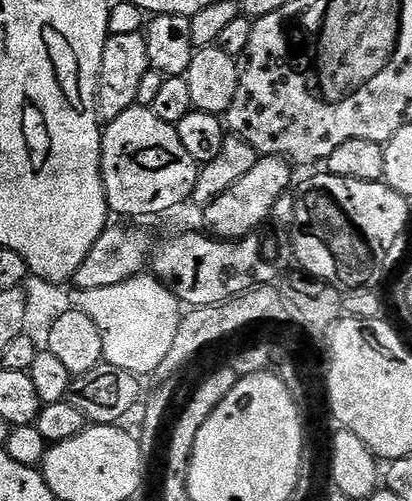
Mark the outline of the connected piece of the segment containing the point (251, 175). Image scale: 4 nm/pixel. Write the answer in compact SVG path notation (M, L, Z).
M261 156L255 166L251 166L251 170L243 174L243 178L239 178L239 182L235 182L226 192L216 196L210 204L204 205L204 227L218 240L241 240L250 235L264 220L268 221L272 217L277 199L290 191L292 170L294 171L290 161L283 156Z

